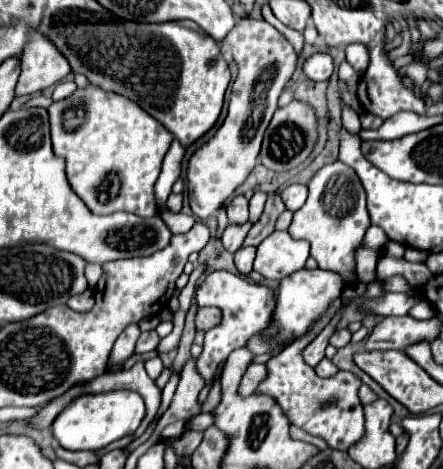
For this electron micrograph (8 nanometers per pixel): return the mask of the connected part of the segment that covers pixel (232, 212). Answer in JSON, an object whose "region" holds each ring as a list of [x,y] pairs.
{"region":[[[235,196],[229,204],[227,204],[227,216],[231,224],[243,224],[249,220],[249,212],[247,212],[247,198],[245,196]]]}

